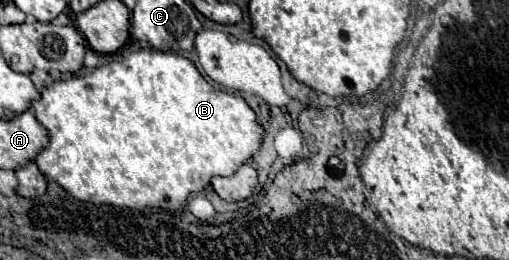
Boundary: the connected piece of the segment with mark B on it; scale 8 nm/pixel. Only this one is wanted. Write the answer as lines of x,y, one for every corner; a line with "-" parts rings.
137,51
123,61
113,61
113,63
97,67
91,75
73,77
69,81
57,81
43,91
39,101
31,103
31,109
37,121
49,131
49,145
43,151
39,151
35,157
39,171
45,177
53,179
59,187
63,187
67,193
71,193
79,201
97,203
97,205
107,203
107,205
129,207
129,209
141,209
141,207
161,207
169,211
181,209
187,197
191,193
203,191
213,177
231,177
239,169
239,165
247,163
259,151
261,135
263,135
261,125
257,125
255,121
253,109
245,103
243,97
215,89
201,77
201,73
195,69
195,65
187,57
177,55
177,53
163,53
163,51

